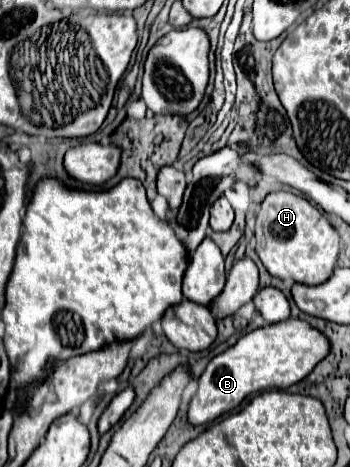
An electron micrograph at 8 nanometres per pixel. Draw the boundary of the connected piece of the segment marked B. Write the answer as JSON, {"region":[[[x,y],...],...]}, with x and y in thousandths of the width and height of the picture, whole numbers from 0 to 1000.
{"region":[[[846,681],[720,707],[594,775],[594,788],[566,809],[566,835],[537,869],[537,904],[549,912],[611,904],[623,891],[669,878],[726,839],[823,831],[874,809],[931,758],[937,728],[926,715],[909,715],[909,707]]]}

